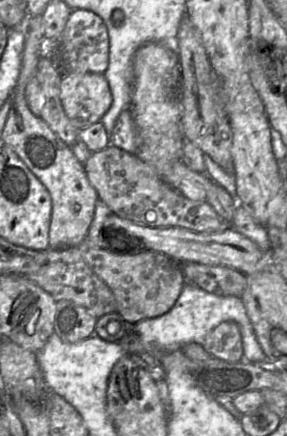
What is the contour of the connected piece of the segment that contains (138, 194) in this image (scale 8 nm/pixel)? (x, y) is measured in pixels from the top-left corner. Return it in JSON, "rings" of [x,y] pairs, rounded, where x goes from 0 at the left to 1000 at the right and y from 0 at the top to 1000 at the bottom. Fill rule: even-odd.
{"rings":[[[380,333],[352,346],[321,349],[293,374],[303,406],[338,438],[341,452],[411,495],[519,521],[634,521],[683,532],[763,532],[794,518],[721,461],[672,461],[571,417],[519,376],[470,351],[449,351]]]}

